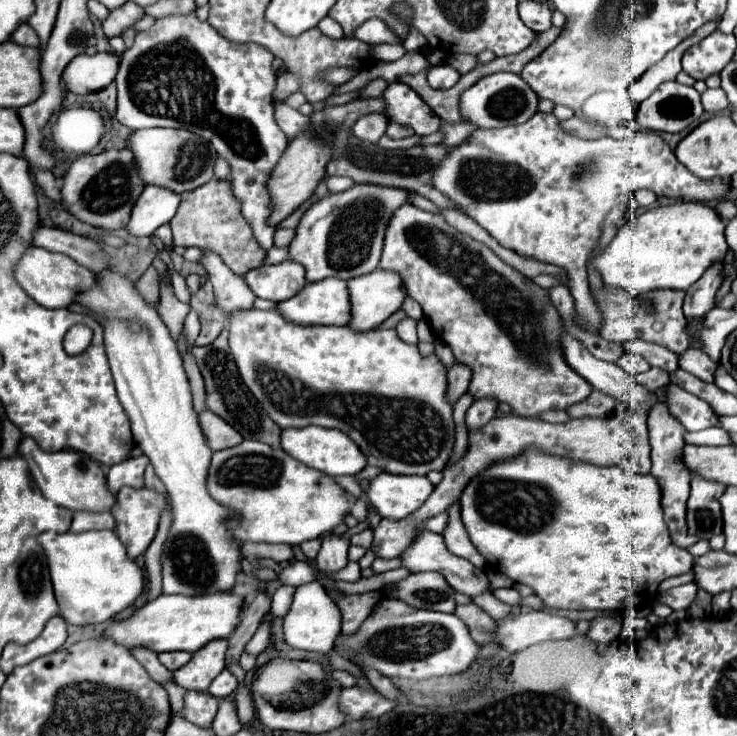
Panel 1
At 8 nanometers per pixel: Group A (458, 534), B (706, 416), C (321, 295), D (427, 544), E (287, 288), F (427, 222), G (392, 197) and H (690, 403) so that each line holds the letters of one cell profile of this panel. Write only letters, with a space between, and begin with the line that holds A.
A
B H
C
D
E
F
G

